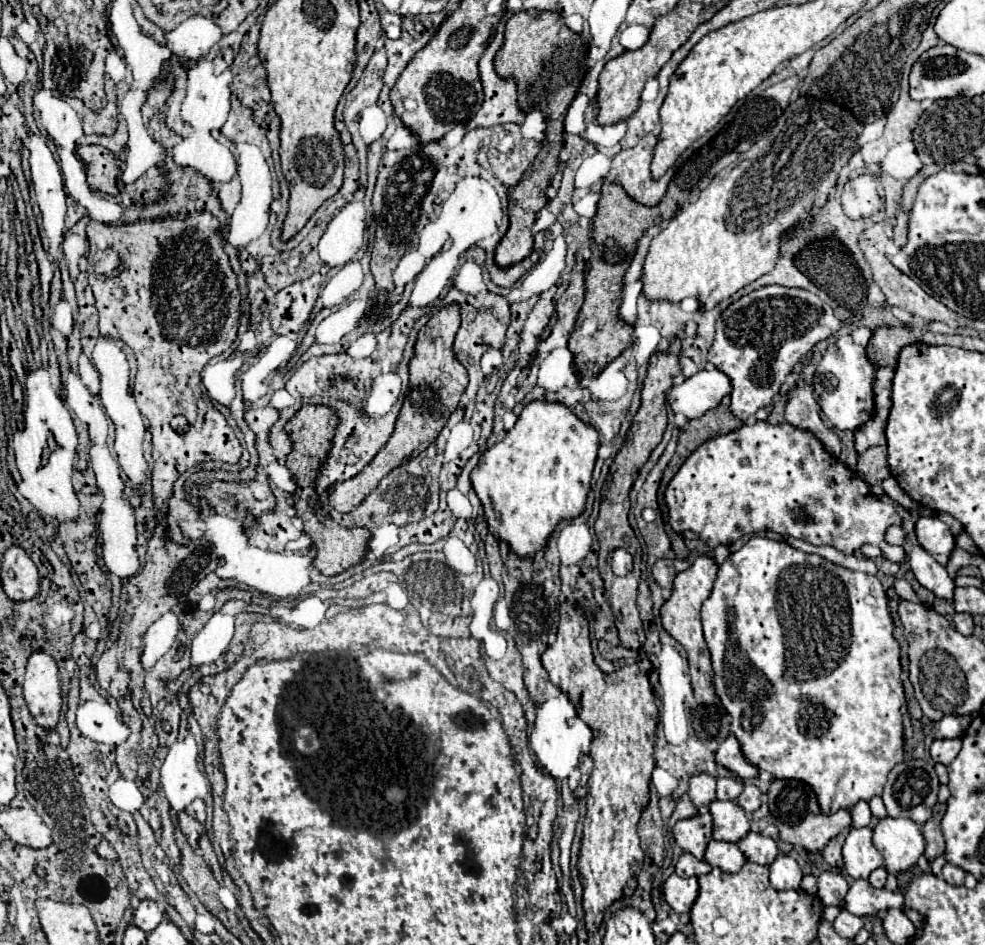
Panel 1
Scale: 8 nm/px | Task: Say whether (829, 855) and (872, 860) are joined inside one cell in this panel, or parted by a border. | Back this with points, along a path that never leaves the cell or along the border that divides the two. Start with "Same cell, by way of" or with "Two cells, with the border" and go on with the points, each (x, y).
Two cells, with the border (843, 868), (842, 848), (844, 842), (846, 841), (848, 830)

